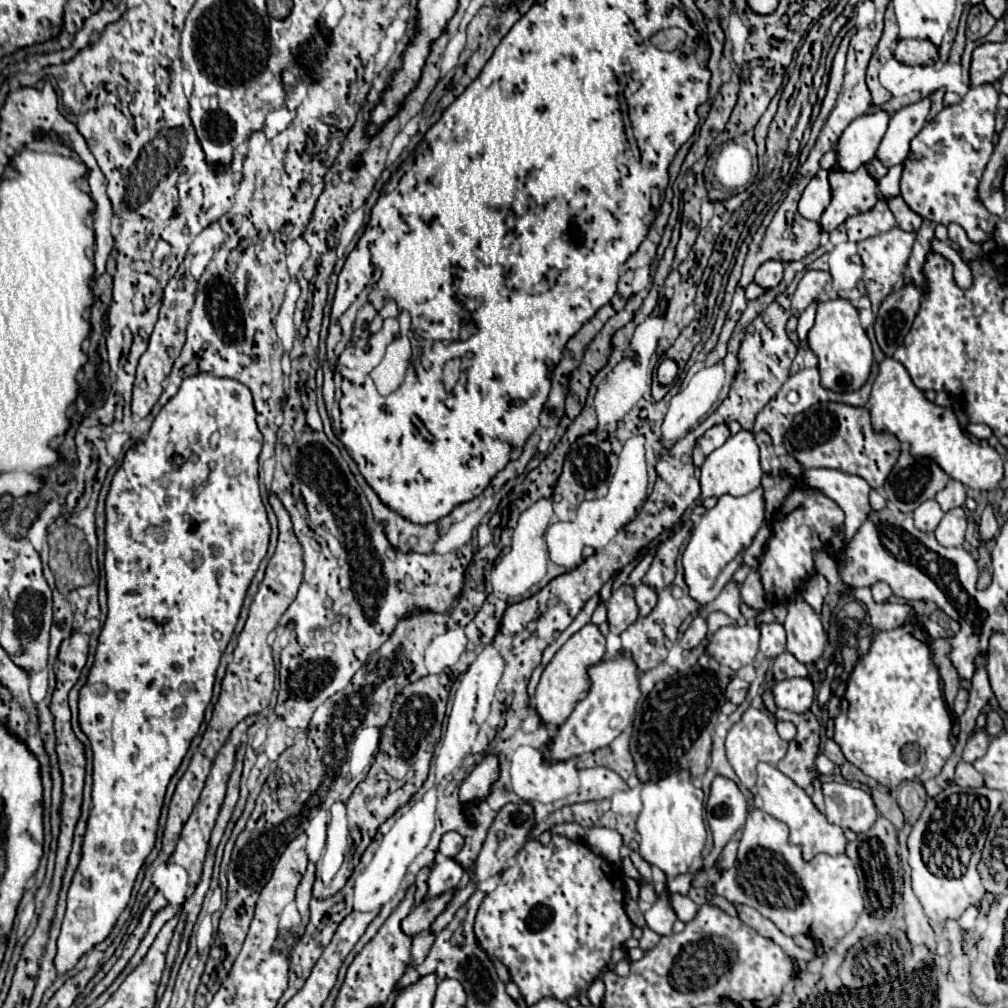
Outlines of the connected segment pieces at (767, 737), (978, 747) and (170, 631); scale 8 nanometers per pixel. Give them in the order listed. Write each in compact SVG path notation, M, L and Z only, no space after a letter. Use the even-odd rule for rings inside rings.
M749 706L741 720L735 722L729 732L727 732L727 740L725 740L725 748L727 748L727 760L731 762L733 770L737 772L739 780L751 790L755 786L755 766L757 762L767 762L767 764L777 764L785 752L787 752L787 742L781 740L781 736L777 734L777 728L775 728L775 722L769 718L767 712L763 710L757 710L753 706Z
M981 712L979 718L977 718L977 724L975 724L975 730L973 730L973 734L969 736L967 746L965 746L965 750L963 750L963 760L965 760L965 762L973 762L975 758L981 758L981 756L987 752L989 736L987 736L987 732L985 732L985 724L987 724L987 716L985 716L985 712Z
M197 374L197 376L185 378L179 392L161 408L161 412L153 420L147 440L137 442L135 446L131 446L125 452L123 464L111 482L109 494L105 498L105 578L109 610L107 610L103 630L99 634L99 646L97 646L95 660L93 660L93 666L87 676L87 684L79 692L79 724L81 724L81 730L87 734L87 738L91 742L91 750L93 750L91 812L89 812L87 830L83 836L81 860L79 860L79 866L75 870L75 876L71 880L69 894L67 894L67 912L65 912L65 918L61 924L61 934L57 938L55 968L57 968L59 976L63 976L67 970L71 970L85 952L89 952L95 944L103 942L109 936L119 914L127 906L133 882L135 882L145 858L149 856L149 852L155 846L157 822L159 822L159 812L163 806L167 784L169 784L171 776L177 772L185 752L189 750L189 744L203 722L203 712L205 712L207 704L211 702L219 658L231 640L247 588L269 547L271 526L269 526L267 512L265 512L265 506L263 506L263 500L259 494L259 476L257 476L257 468L259 468L257 458L259 458L261 446L263 446L263 436L255 424L255 408L253 408L251 390L247 390L247 386L243 386L241 382L235 382L231 378L215 378L213 374ZM213 432L221 434L219 446L215 450L211 450L211 446L209 446L209 436ZM213 632L221 632L221 638L215 640Z

